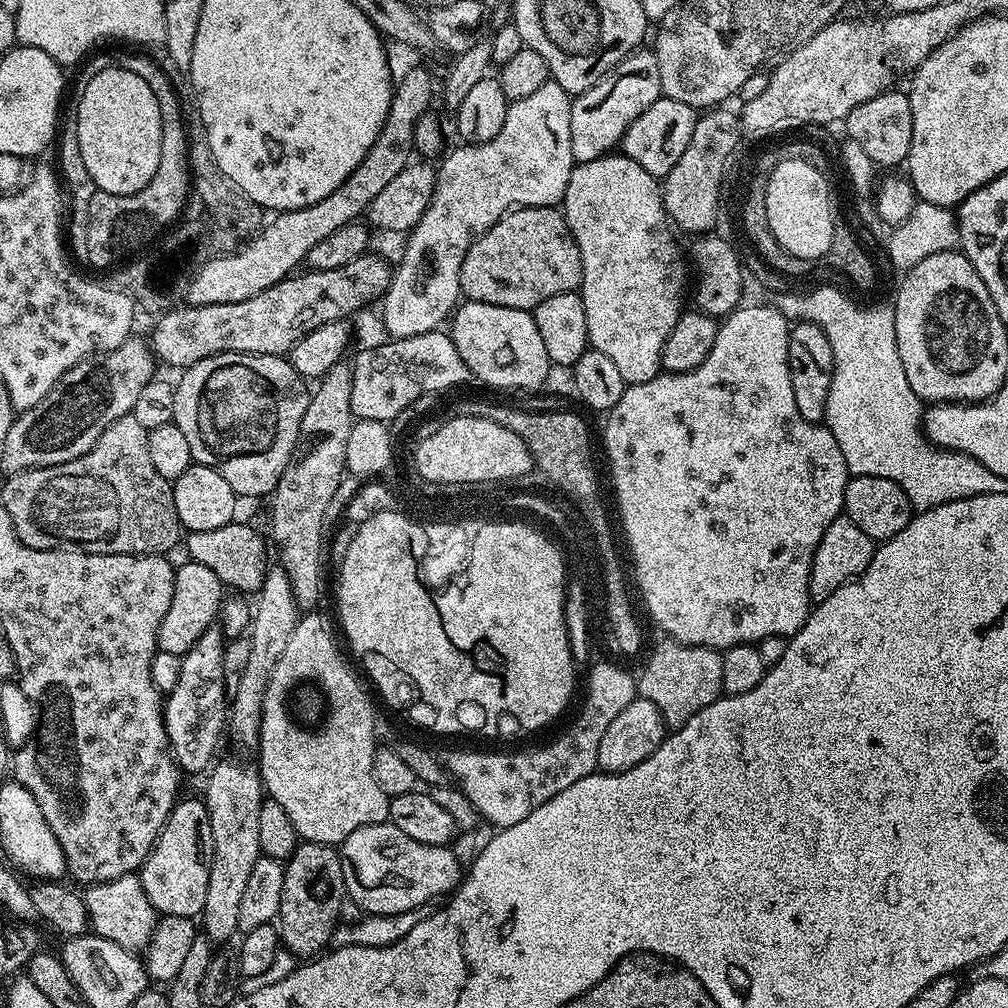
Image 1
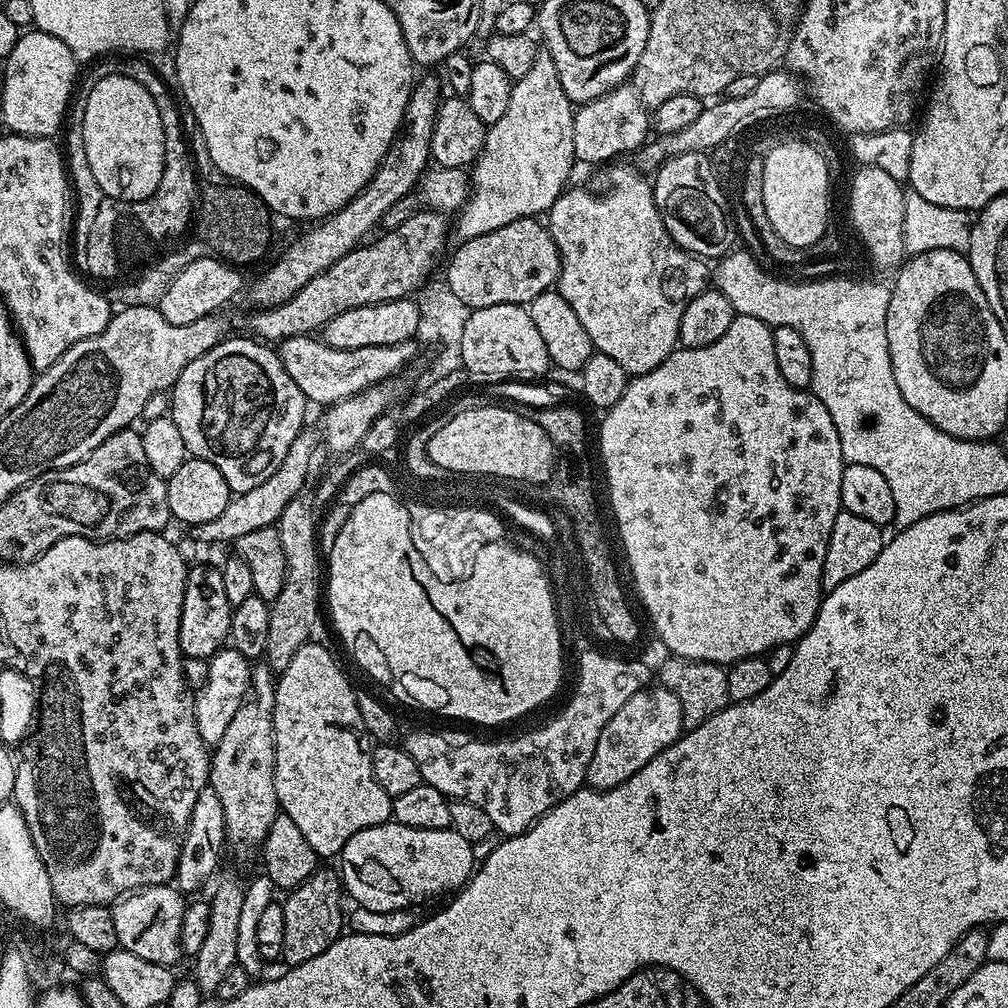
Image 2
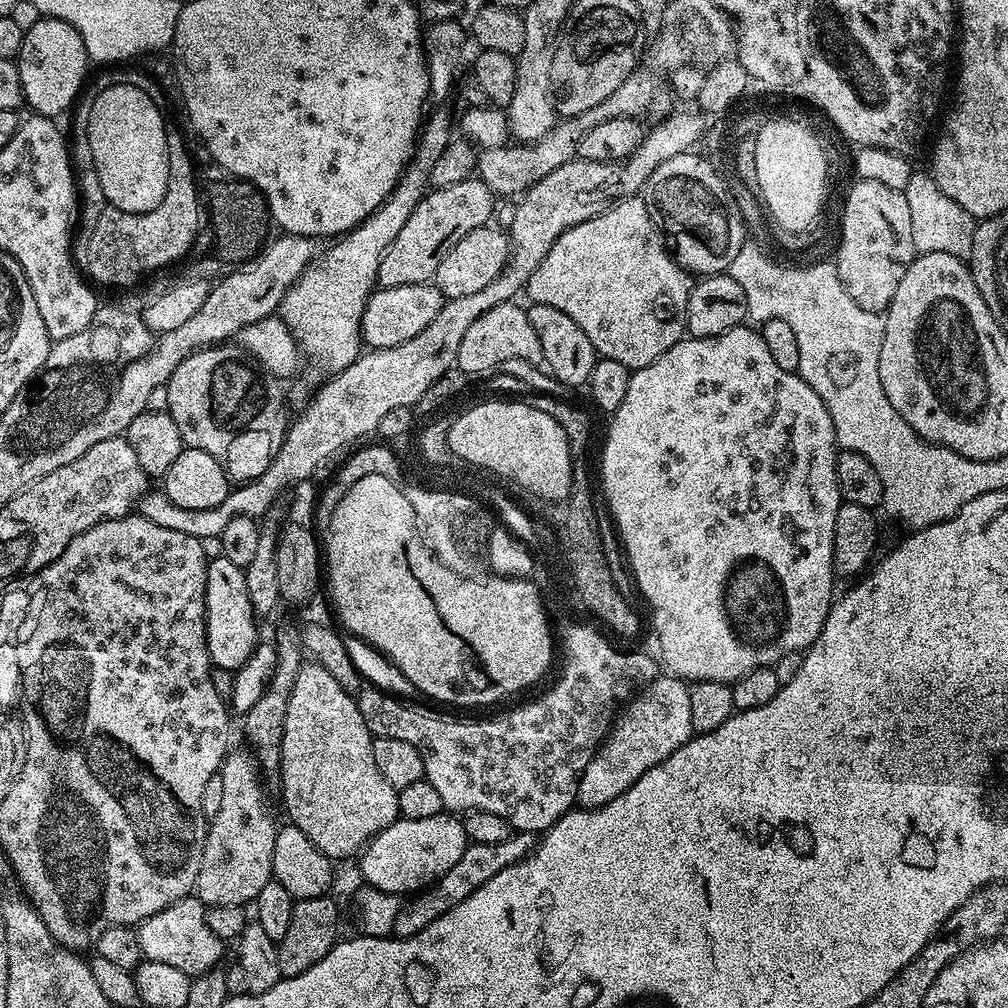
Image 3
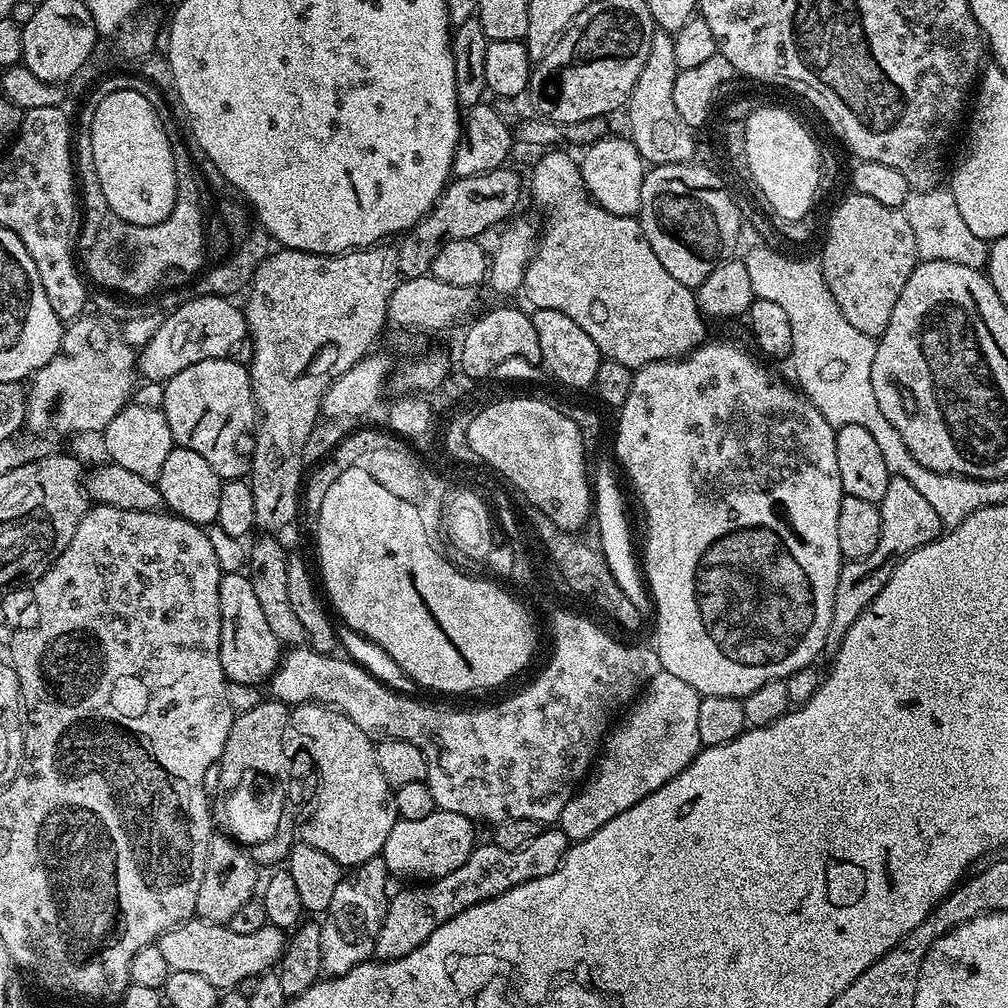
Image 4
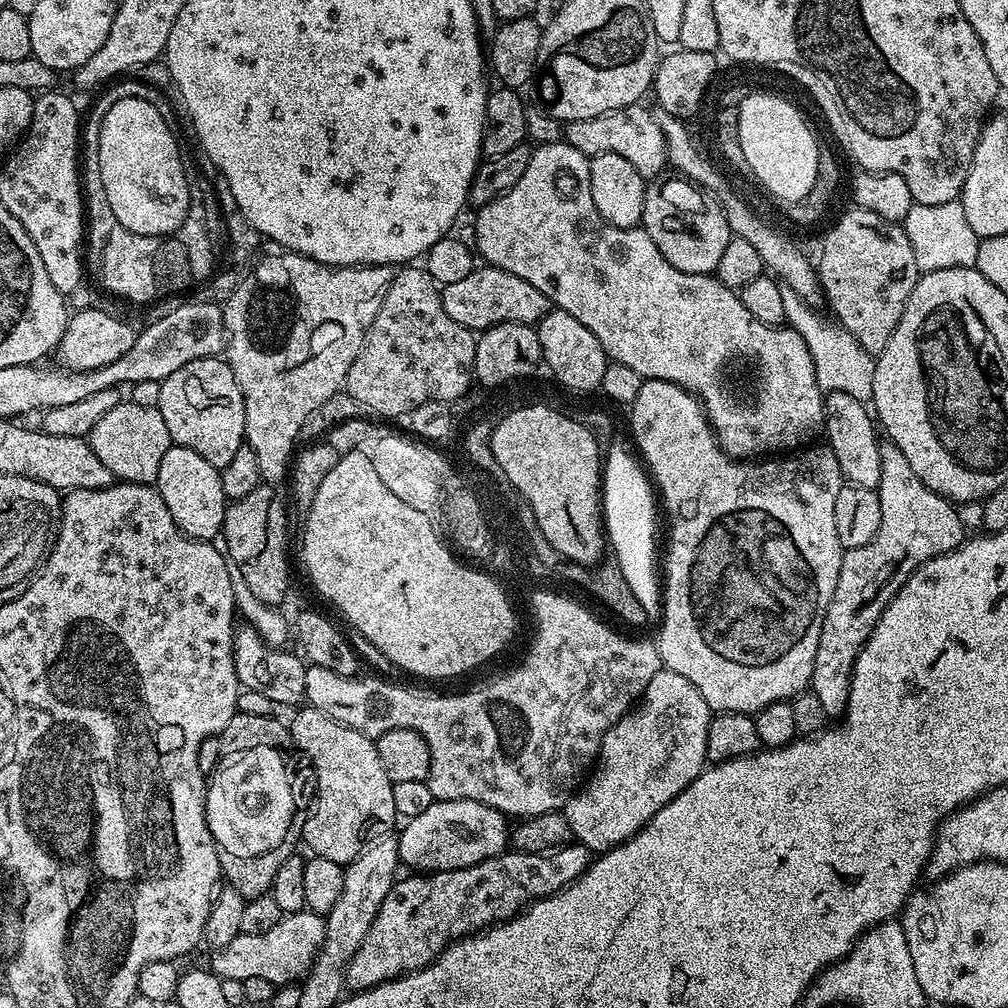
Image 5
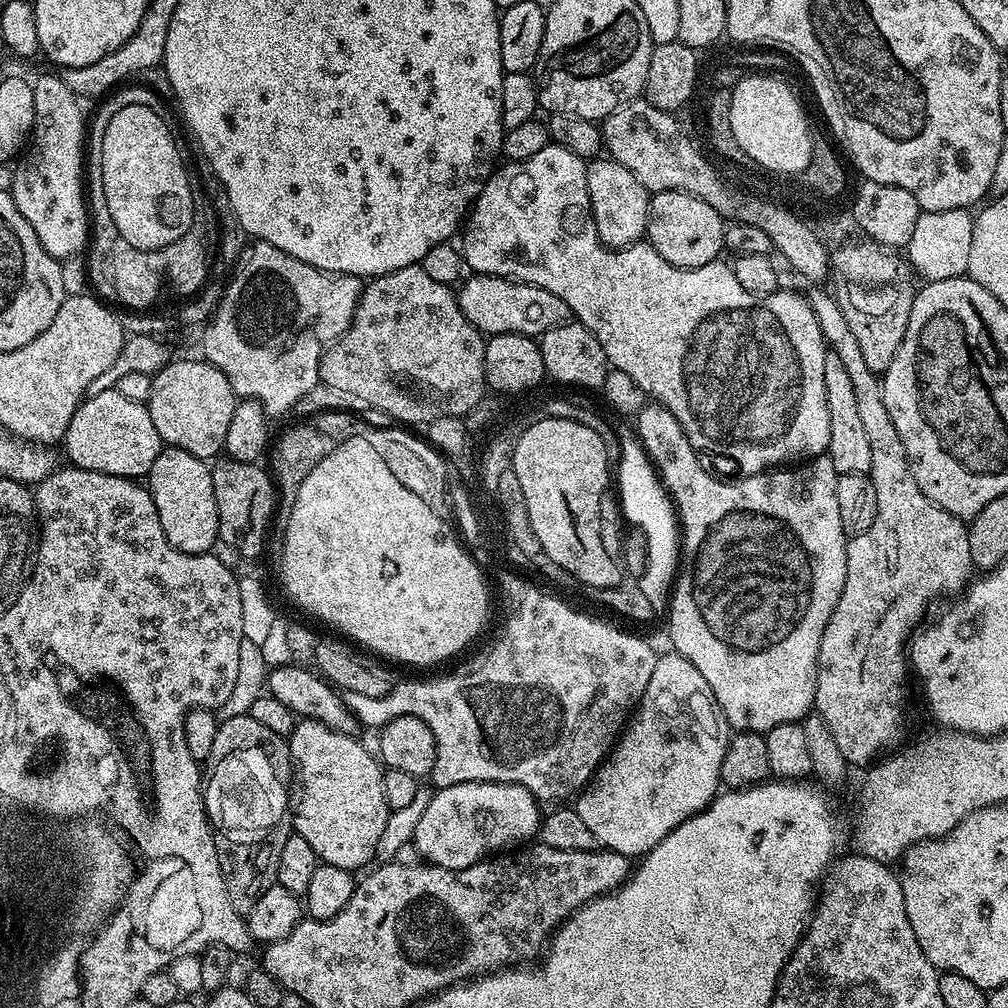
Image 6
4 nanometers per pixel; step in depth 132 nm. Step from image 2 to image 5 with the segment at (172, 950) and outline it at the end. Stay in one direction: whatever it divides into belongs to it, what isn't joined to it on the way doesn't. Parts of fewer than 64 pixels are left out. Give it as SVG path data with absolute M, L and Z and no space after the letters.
M302 911L290 912L281 915L278 926L266 930L266 934L246 934L241 932L226 946L215 949L211 953L211 971L215 972L221 980L246 978L266 978L273 986L296 984L307 976L316 956L324 945L325 917L316 912Z

